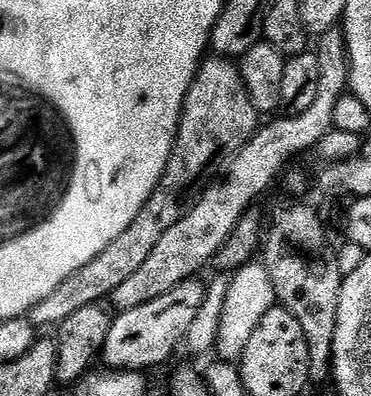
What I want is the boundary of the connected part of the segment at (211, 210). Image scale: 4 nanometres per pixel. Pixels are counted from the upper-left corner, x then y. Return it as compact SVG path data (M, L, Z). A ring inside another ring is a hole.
M337 27L335 29L328 29L324 33L319 34L318 41L320 41L320 46L314 49L316 54L316 58L318 59L318 71L320 74L318 75L318 95L314 99L314 103L307 109L307 111L302 111L302 115L294 115L293 117L289 117L287 115L280 115L277 116L275 119L277 121L272 121L265 124L263 127L256 130L256 134L252 136L251 141L247 141L244 146L239 149L235 153L233 157L227 162L226 168L223 170L222 175L217 176L215 180L211 182L201 192L200 196L197 197L195 205L189 209L188 213L182 219L178 219L178 223L174 223L174 227L170 227L170 231L166 231L166 235L162 235L162 239L158 239L158 243L154 247L154 251L150 251L150 259L146 259L146 263L142 263L142 267L138 267L138 271L134 271L134 275L130 275L130 279L125 279L121 285L118 286L118 291L114 291L110 298L110 305L113 310L116 311L123 311L125 309L133 309L134 307L142 307L142 303L150 303L150 299L158 299L158 295L166 295L166 291L174 291L174 287L178 287L178 283L182 283L183 281L195 278L197 275L200 275L200 272L203 271L207 265L211 266L213 262L216 260L216 252L223 247L226 243L226 239L230 239L230 235L234 231L234 227L238 227L238 223L243 219L246 214L250 212L253 208L252 205L255 203L256 200L259 199L260 196L263 195L264 192L267 191L268 188L272 185L272 180L275 179L276 176L279 175L280 172L283 171L284 168L287 167L288 164L291 163L292 160L295 159L299 153L304 153L307 149L315 150L317 146L319 146L320 141L322 139L326 139L326 135L328 134L331 129L337 124L336 121L336 108L340 105L340 100L343 99L344 93L345 97L346 94L349 92L350 86L348 84L348 44L346 43L346 39L344 38L344 30L343 28Z

